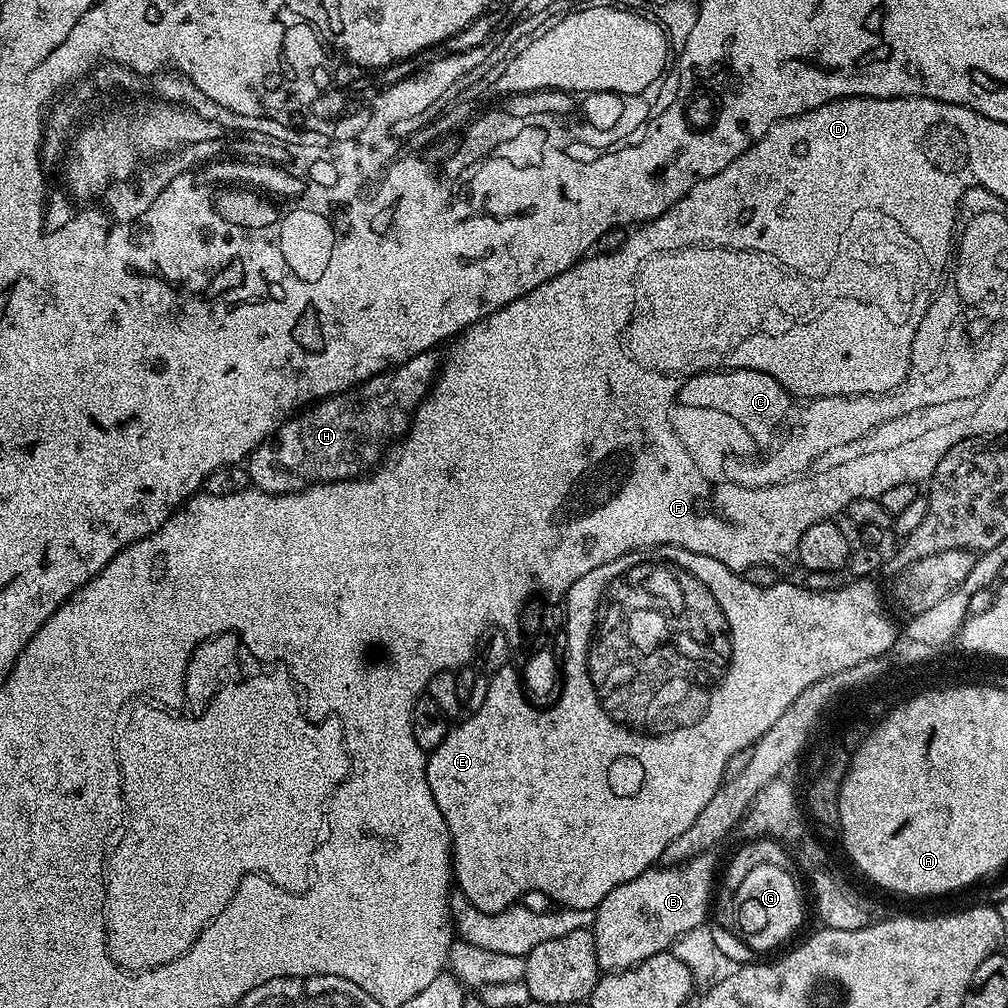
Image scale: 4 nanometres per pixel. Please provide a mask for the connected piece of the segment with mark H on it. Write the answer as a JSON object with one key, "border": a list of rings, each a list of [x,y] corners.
{"border":[[[436,350],[420,352],[405,364],[303,409],[249,454],[246,461],[249,481],[262,492],[287,496],[317,482],[360,478],[375,469],[386,452],[384,440],[391,436],[403,437],[410,423],[396,404],[418,406],[432,391],[442,367],[442,356],[438,353]]]}

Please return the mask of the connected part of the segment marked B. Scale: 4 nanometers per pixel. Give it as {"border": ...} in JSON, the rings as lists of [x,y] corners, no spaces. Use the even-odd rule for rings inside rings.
{"border":[[[712,854],[694,856],[675,866],[653,866],[647,872],[622,886],[614,886],[610,894],[594,909],[596,922],[590,931],[596,939],[598,966],[604,972],[614,972],[621,968],[633,968],[659,952],[669,951],[682,934],[701,927],[708,916],[708,903],[712,900],[712,879],[718,876],[718,864]]]}

